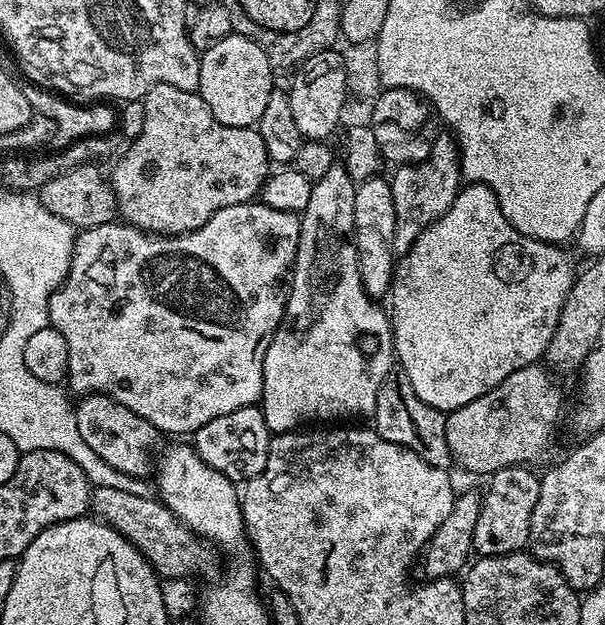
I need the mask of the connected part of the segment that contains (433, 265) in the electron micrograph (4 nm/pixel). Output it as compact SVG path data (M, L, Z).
M464 184L453 199L449 211L445 211L445 215L441 215L430 227L421 231L413 247L409 247L409 251L398 258L395 266L395 278L391 281L389 294L389 302L391 301L389 316L398 368L409 379L413 391L417 391L419 398L429 403L429 407L450 411L457 407L465 407L465 403L473 403L473 399L485 395L485 391L493 391L493 387L497 387L501 379L509 379L513 371L521 371L521 367L536 364L546 354L549 343L553 339L553 331L559 322L561 307L573 287L576 276L577 265L571 262L570 255L563 250L563 247L549 241L523 237L512 227L509 219L505 219L488 185Z

